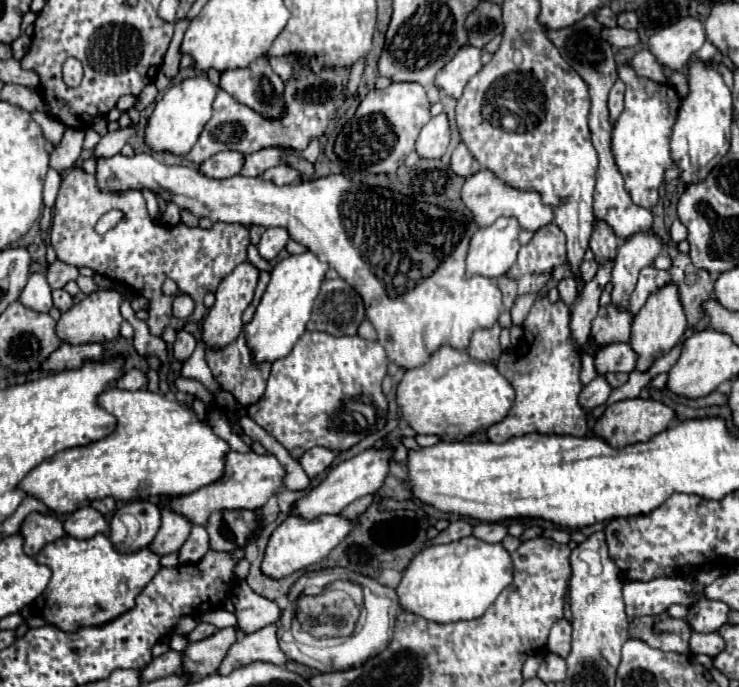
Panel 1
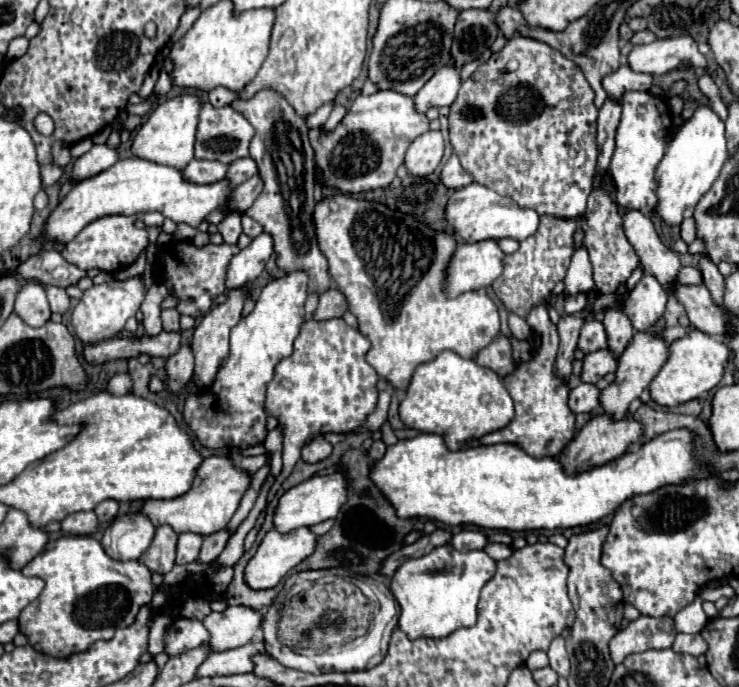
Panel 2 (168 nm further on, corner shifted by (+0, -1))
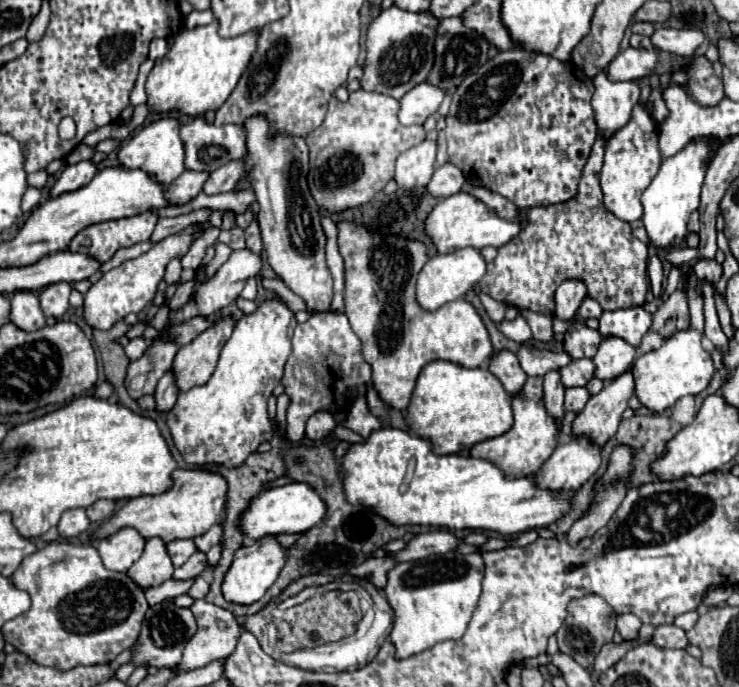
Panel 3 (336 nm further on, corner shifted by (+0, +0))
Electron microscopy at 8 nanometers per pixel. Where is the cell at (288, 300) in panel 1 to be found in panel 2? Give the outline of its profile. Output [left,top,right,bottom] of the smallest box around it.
[184,272,308,448]

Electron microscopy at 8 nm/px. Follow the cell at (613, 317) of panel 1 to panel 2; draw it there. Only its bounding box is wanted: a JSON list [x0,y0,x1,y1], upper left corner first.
[578,320,608,354]

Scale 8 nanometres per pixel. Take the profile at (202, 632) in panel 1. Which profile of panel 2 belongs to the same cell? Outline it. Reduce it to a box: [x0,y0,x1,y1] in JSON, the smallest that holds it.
[166,618,210,656]

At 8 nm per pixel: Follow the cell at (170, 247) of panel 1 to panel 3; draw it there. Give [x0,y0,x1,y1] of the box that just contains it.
[70,211,156,261]

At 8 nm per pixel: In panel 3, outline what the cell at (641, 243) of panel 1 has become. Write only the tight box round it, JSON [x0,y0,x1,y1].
[592,339,636,381]

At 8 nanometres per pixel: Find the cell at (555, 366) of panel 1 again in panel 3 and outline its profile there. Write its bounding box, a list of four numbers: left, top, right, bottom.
[470,377,558,479]

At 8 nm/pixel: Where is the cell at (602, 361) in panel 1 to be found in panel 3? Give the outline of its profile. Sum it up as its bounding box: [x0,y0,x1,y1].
[558,359,594,387]

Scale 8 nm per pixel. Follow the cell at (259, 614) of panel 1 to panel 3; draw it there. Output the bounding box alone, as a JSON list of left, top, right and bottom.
[174,599,242,671]

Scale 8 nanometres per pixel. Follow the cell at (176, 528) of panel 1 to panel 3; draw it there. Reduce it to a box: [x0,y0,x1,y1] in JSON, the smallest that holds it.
[128,539,172,589]

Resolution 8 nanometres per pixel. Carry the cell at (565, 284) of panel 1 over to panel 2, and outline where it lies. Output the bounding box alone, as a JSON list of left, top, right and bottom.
[564,294,588,314]

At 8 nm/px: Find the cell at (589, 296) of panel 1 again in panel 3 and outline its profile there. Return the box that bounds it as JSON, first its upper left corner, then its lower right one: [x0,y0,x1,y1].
[544,371,564,429]

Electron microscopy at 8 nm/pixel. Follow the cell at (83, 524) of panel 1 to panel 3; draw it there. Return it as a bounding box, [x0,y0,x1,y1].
[58,509,90,539]

